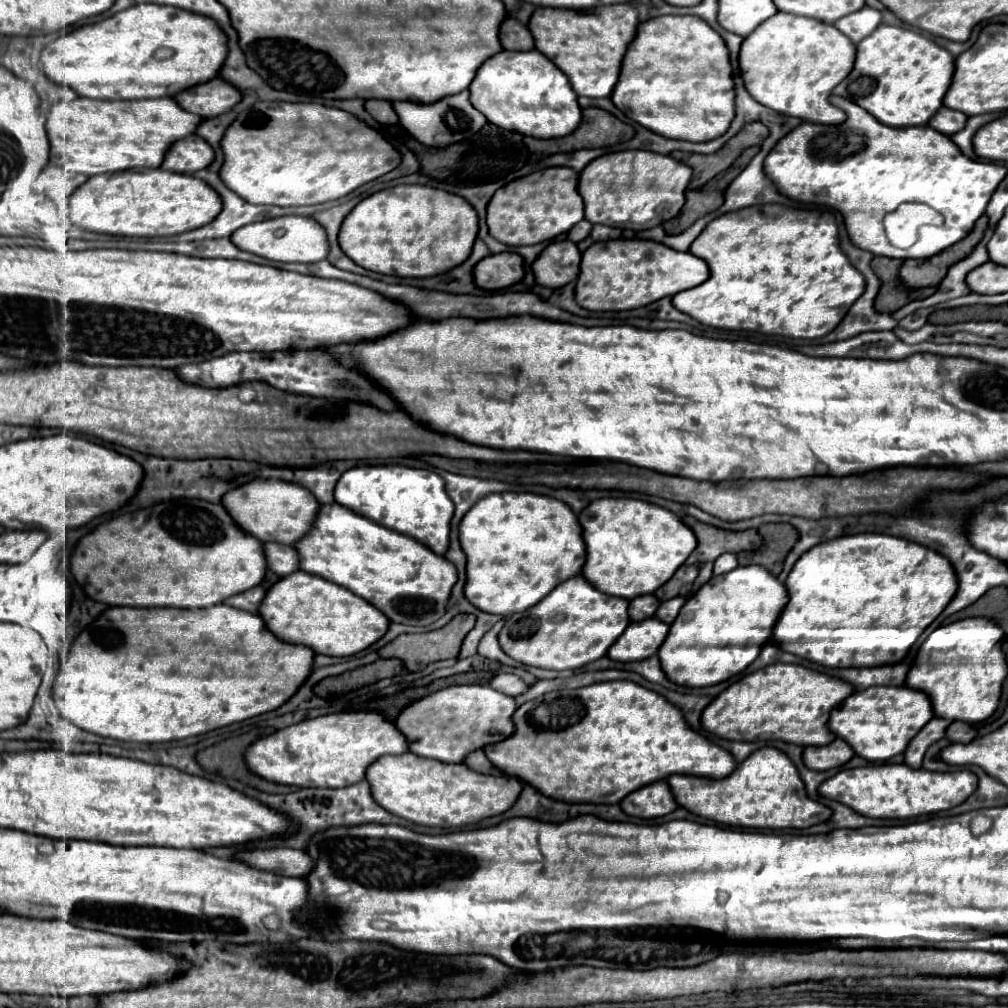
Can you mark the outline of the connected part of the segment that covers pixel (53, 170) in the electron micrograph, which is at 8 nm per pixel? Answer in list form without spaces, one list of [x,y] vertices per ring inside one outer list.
[[[47,165],[35,179],[35,191],[45,193],[47,197],[71,195],[85,181],[87,181],[85,175],[73,175],[57,165]]]

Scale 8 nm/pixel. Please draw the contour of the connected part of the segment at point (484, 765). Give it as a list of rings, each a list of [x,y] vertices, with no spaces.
[[[475,749],[475,751],[471,751],[467,757],[465,757],[465,761],[463,761],[469,769],[473,769],[473,771],[479,771],[479,773],[487,773],[487,775],[499,775],[499,771],[489,763],[489,759],[485,757],[485,753],[481,751],[481,749]]]

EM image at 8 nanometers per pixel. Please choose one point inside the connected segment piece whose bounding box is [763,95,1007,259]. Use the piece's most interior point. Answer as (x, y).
(848, 167)

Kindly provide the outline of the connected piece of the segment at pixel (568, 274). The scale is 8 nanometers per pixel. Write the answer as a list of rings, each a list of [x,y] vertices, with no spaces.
[[[569,239],[549,243],[533,263],[535,281],[543,287],[559,289],[579,275],[581,251]]]

